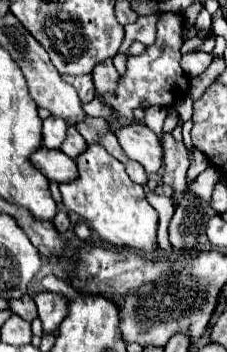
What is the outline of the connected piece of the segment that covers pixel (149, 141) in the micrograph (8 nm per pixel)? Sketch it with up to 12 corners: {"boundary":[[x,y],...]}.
{"boundary":[[144,124],[114,128],[128,154],[146,172],[158,172],[162,148]]}

